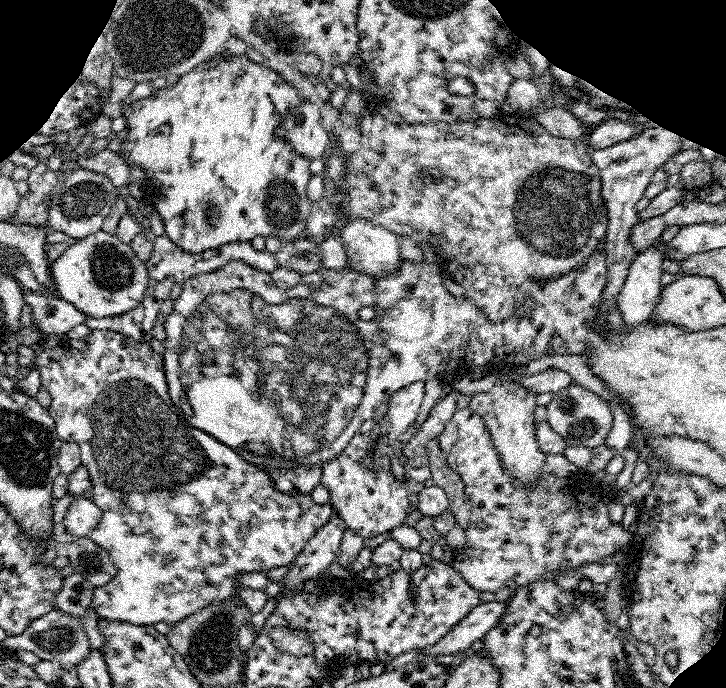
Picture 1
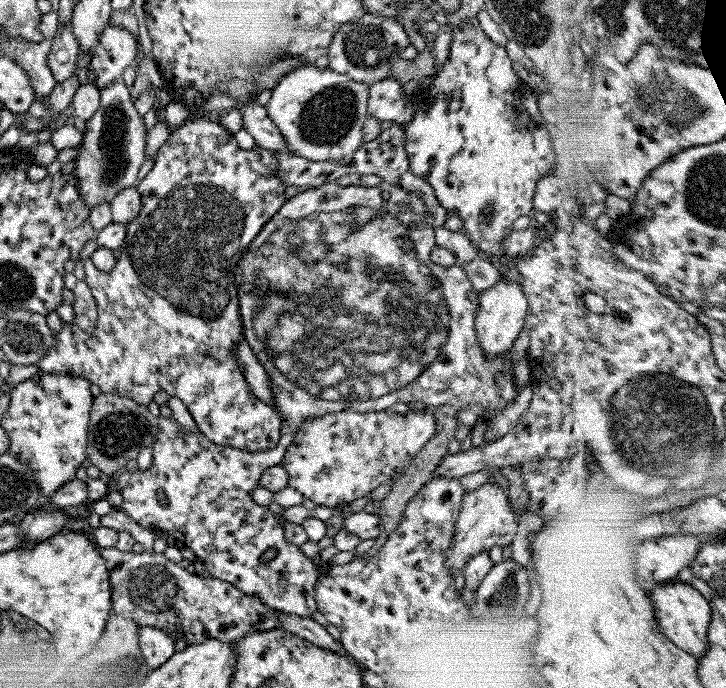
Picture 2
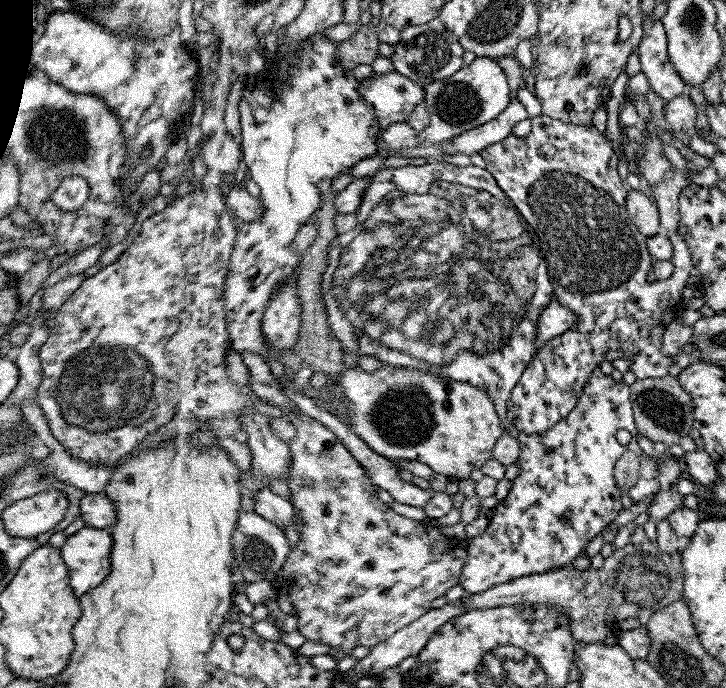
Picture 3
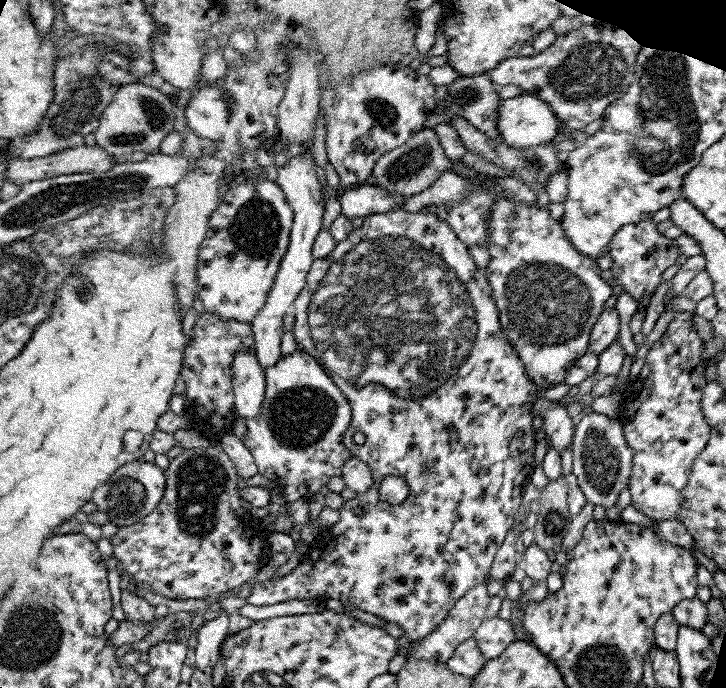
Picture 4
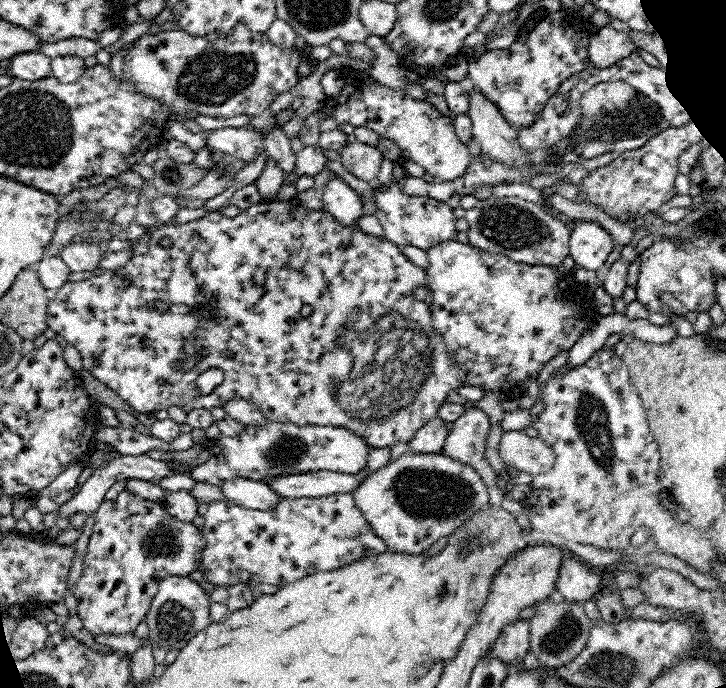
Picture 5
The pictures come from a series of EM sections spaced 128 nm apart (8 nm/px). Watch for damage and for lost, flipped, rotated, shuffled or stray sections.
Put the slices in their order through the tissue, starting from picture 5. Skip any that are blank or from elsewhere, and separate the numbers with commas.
5, 4, 3, 2, 1

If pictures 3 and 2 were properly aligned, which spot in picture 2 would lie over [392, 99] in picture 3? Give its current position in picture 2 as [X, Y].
[403, 108]

